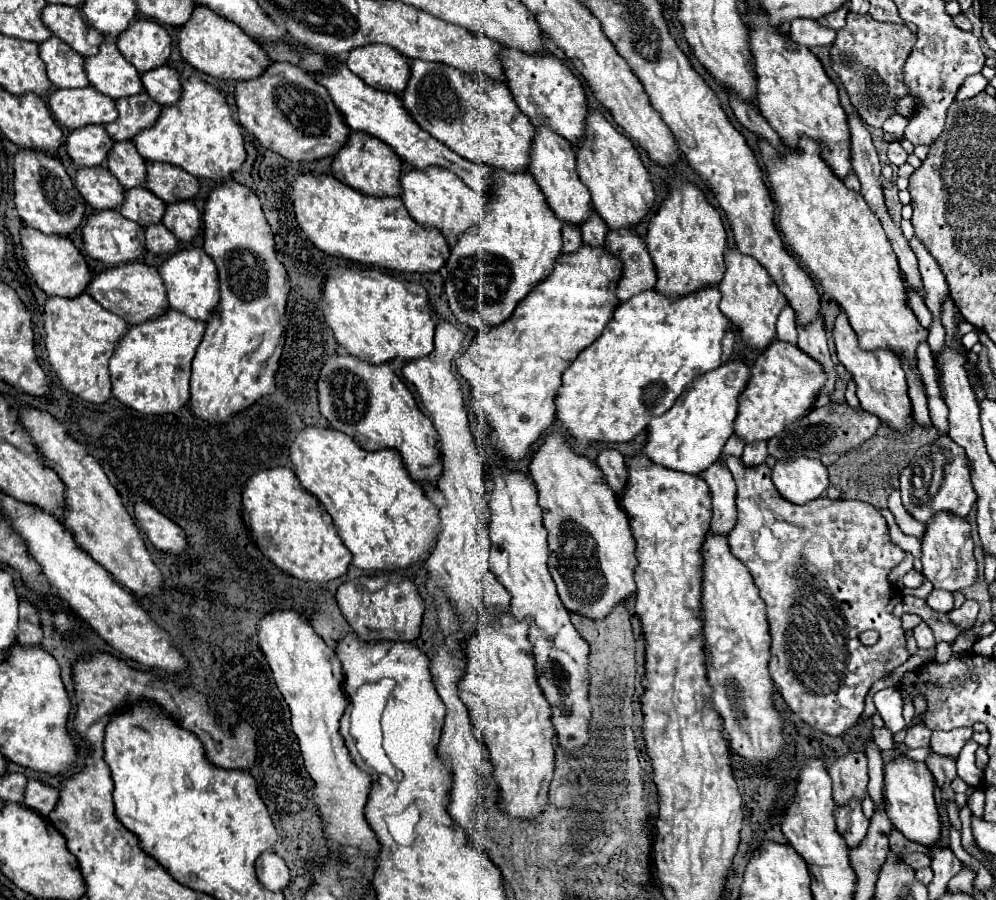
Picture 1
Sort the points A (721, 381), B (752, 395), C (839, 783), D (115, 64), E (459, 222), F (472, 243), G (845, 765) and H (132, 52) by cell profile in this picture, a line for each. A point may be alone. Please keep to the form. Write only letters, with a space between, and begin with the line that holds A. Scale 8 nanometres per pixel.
A
B
C G
D
E
F
H

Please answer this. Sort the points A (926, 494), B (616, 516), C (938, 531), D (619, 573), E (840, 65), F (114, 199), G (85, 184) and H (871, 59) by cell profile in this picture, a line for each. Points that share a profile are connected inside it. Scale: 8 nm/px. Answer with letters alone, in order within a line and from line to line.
A
B D
C
E H
F G

